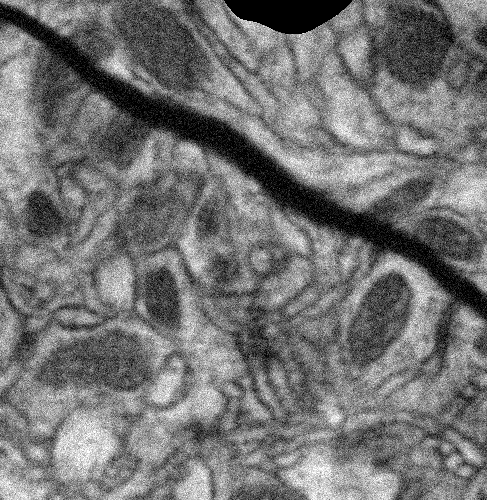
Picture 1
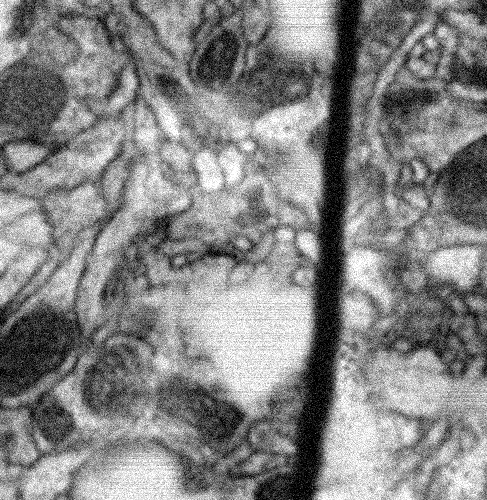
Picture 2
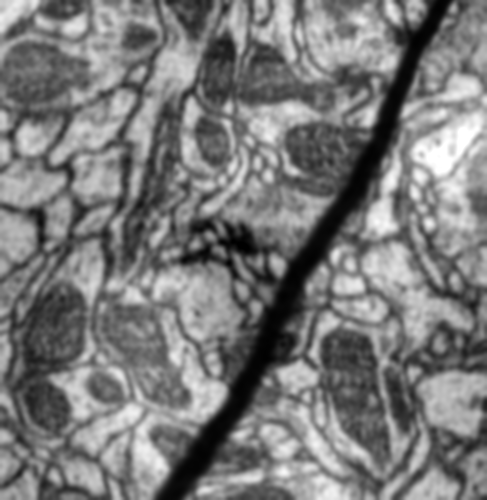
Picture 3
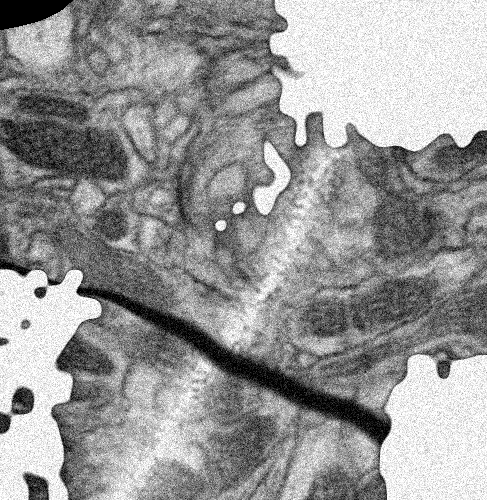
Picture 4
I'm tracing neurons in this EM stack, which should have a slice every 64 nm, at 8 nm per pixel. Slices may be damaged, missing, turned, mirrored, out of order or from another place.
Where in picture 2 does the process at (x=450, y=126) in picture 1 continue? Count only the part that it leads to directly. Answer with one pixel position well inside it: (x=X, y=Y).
(x=42, y=102)

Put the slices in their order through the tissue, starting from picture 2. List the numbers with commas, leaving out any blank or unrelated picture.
2, 1, 3, 4

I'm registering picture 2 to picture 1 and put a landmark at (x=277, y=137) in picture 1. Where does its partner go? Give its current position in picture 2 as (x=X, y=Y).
(x=116, y=215)

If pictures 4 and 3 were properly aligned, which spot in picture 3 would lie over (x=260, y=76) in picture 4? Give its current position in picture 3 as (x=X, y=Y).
(x=371, y=202)

